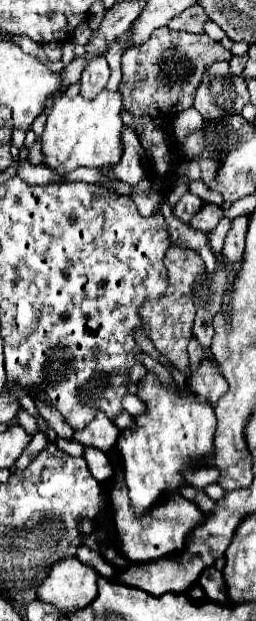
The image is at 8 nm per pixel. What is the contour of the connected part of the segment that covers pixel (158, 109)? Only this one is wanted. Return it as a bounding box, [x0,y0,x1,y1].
[120,27,232,129]

